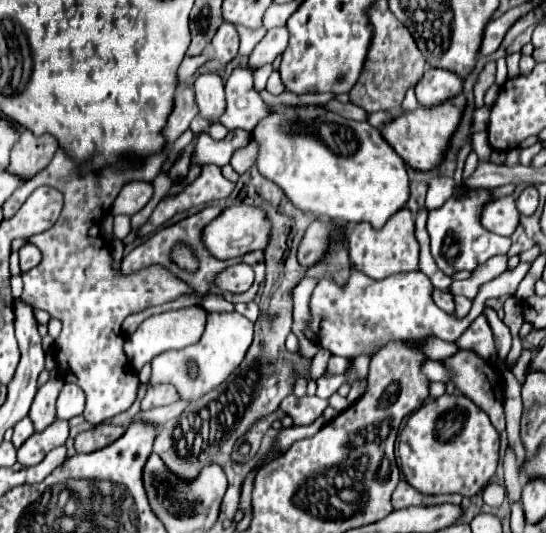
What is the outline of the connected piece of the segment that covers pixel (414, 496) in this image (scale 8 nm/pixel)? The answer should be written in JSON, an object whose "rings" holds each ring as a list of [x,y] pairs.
{"rings":[[[400,480],[394,494],[392,494],[392,506],[394,508],[408,508],[408,506],[430,506],[430,504],[442,504],[442,502],[454,502],[460,504],[458,494],[444,494],[444,496],[426,496],[418,490],[414,490],[406,480]]]}

